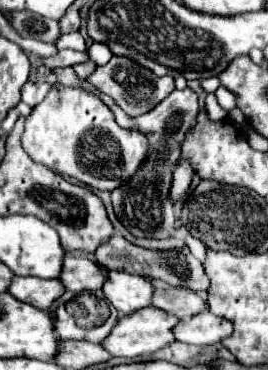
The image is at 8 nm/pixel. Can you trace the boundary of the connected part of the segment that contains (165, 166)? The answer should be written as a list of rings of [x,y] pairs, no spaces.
[[[72,67],[54,68],[52,71],[57,75],[58,82],[64,86],[74,86],[82,88],[94,96],[98,96],[116,116],[116,122],[122,124],[124,128],[138,128],[150,136],[150,148],[154,148],[154,156],[146,160],[146,168],[134,176],[134,180],[128,180],[122,188],[116,188],[112,192],[112,206],[118,216],[118,220],[138,238],[168,238],[174,234],[174,226],[178,220],[178,208],[172,204],[168,192],[170,192],[170,182],[172,182],[172,168],[178,162],[178,152],[180,152],[180,142],[182,136],[190,130],[190,124],[194,124],[194,116],[198,116],[198,96],[192,88],[184,90],[174,90],[168,98],[164,98],[156,108],[142,116],[128,116],[124,110],[108,96],[102,94],[96,86],[90,82],[82,80],[74,72]]]

